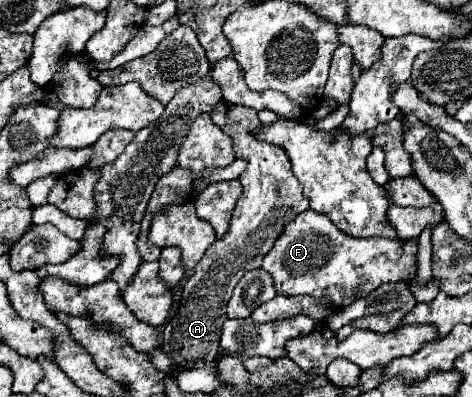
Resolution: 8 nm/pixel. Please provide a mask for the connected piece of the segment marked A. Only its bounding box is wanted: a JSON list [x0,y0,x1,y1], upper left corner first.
[163,104,309,368]

